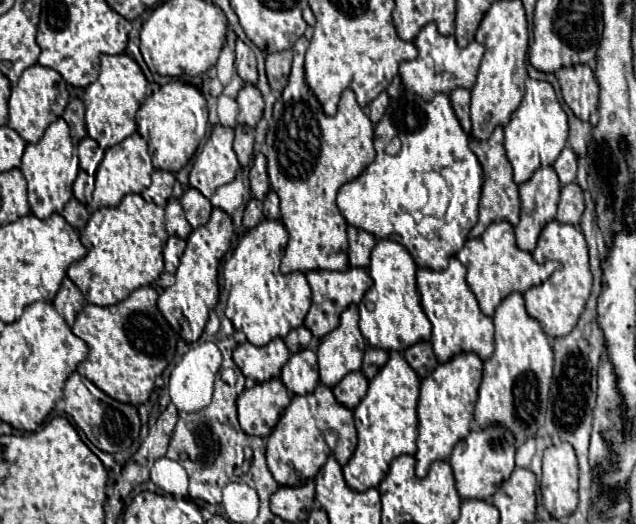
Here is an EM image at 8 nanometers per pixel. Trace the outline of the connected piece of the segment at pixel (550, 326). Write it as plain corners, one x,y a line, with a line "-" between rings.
550,221
548,225
544,225
544,229
540,233
540,239
538,239
536,249
532,251
532,257
538,263
544,263
546,259
560,261
562,267
558,271
554,271
544,283
534,285
524,293
526,309
532,317
536,317
540,321
546,335
552,335
552,337
568,335
574,329
574,325
584,309
584,303
590,295
590,289
592,289
592,273
590,273
590,263
588,263
586,239
576,225

